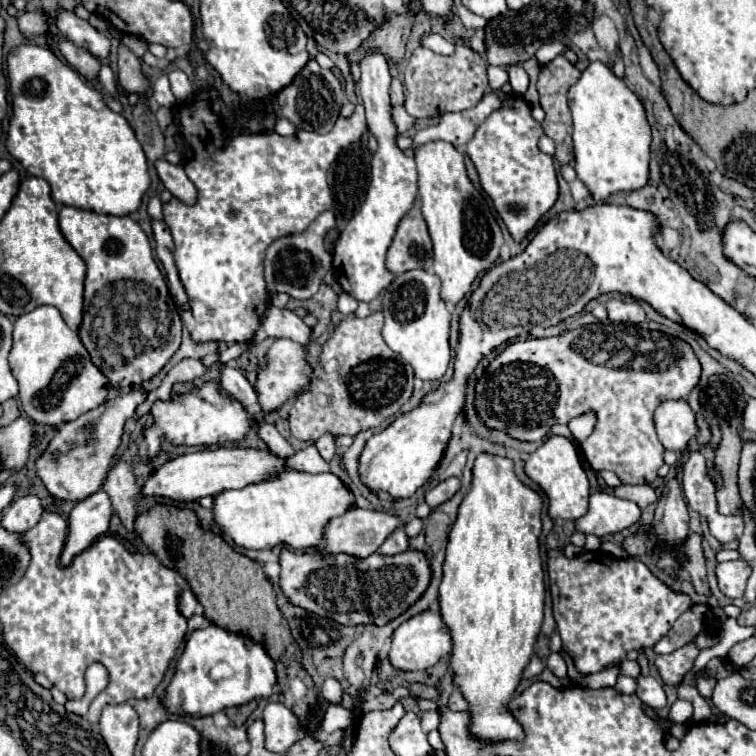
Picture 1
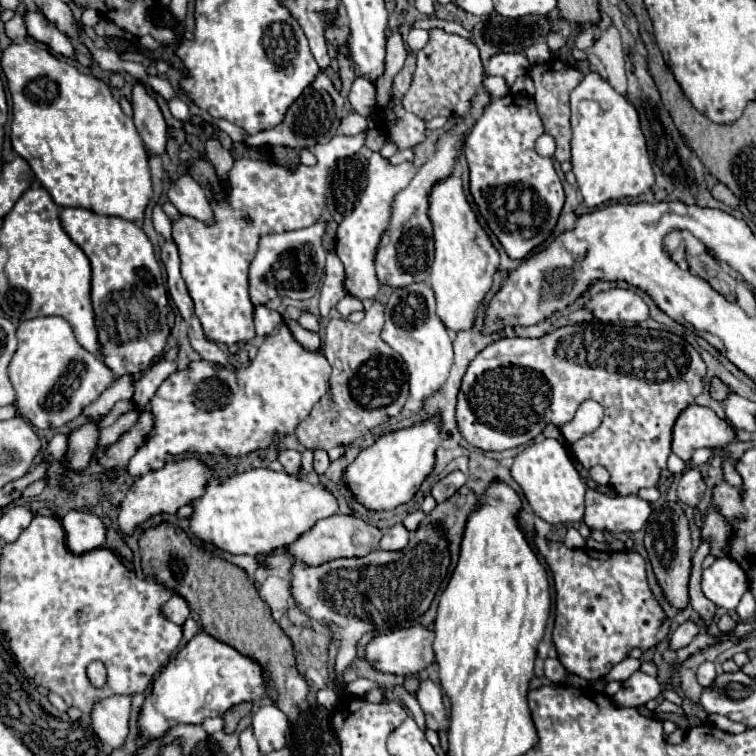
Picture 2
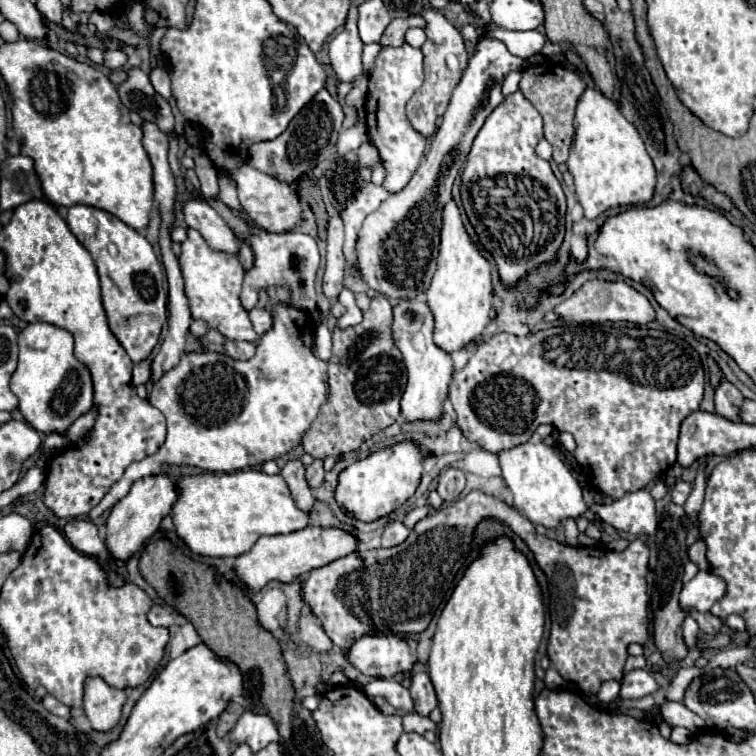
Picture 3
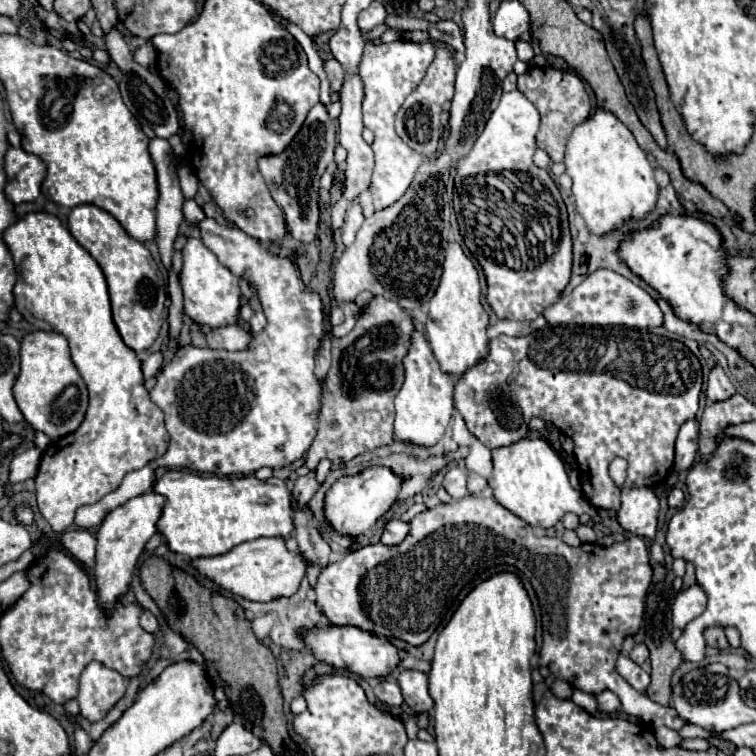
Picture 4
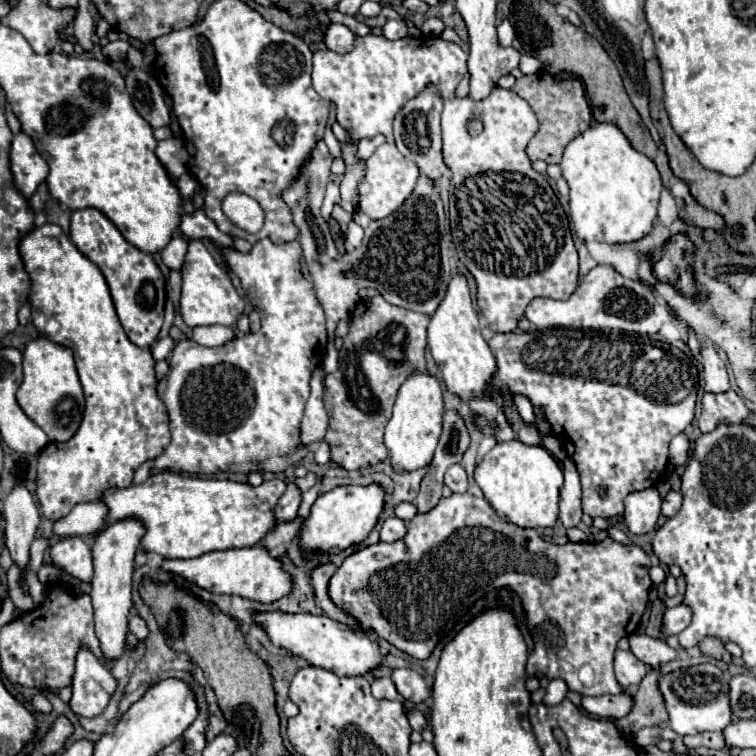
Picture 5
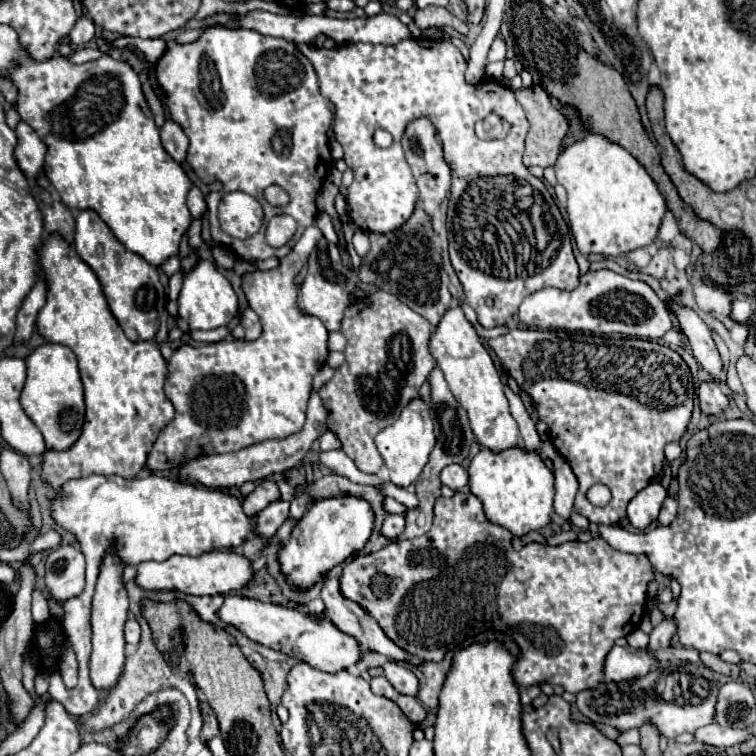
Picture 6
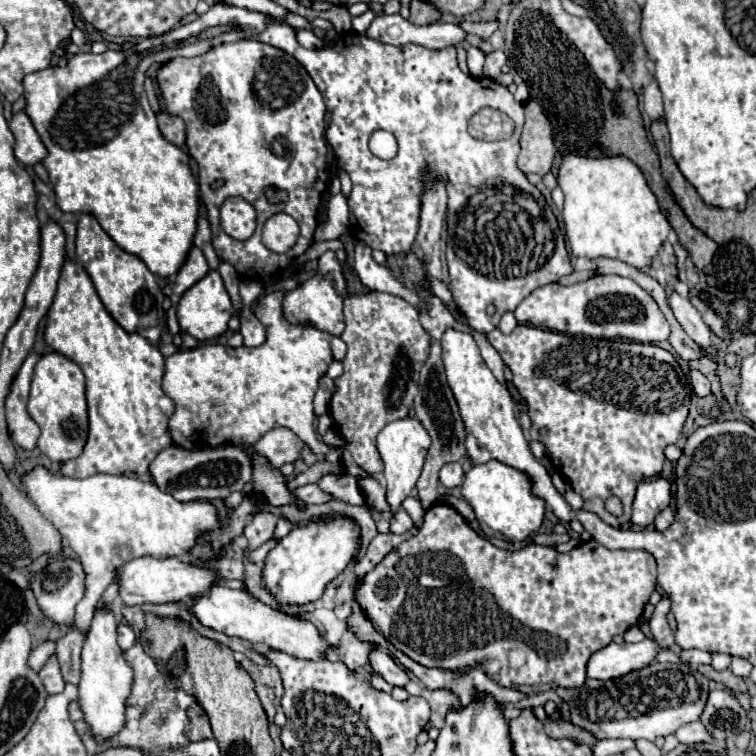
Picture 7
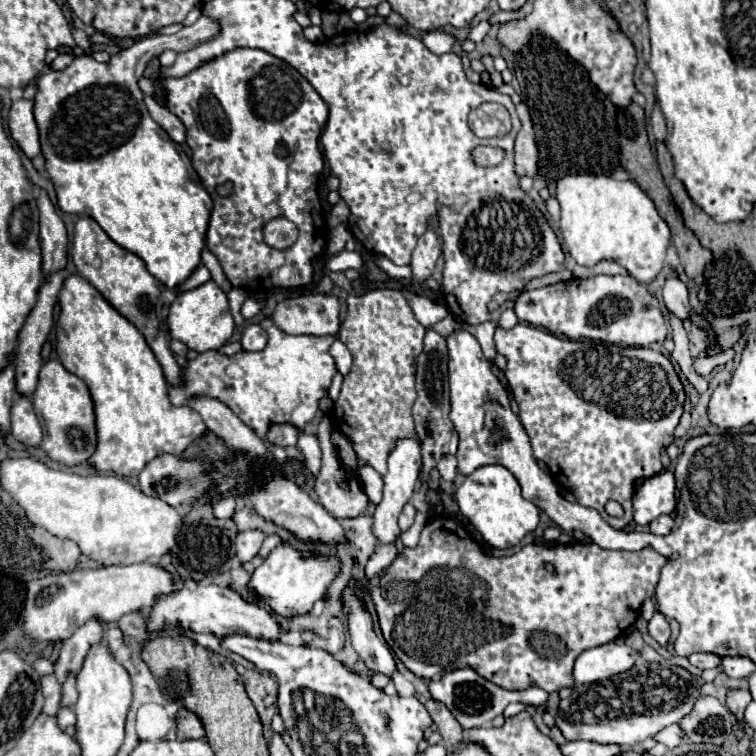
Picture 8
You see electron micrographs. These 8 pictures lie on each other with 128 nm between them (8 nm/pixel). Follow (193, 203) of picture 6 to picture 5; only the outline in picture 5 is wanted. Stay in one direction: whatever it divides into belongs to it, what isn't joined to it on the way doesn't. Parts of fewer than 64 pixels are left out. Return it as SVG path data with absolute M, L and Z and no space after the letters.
M184 174L184 176L178 178L176 186L178 186L178 190L180 190L180 194L182 194L184 198L192 198L194 188L196 188L196 178L194 178L192 174Z

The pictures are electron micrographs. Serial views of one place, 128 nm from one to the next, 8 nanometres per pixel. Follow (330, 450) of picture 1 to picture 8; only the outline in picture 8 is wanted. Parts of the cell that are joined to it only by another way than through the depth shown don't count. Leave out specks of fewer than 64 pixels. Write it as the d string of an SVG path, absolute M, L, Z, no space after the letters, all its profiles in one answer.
M260 530L240 532L238 538L236 538L236 554L238 554L240 562L252 560L252 558L258 554L258 550L260 550L264 538L266 538L266 534L260 532Z

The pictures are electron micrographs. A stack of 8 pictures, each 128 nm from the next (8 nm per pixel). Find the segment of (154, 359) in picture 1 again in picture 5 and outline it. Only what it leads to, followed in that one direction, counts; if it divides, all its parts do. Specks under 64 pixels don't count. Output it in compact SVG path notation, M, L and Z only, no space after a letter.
M82 208L72 212L70 238L78 246L78 250L102 270L128 340L140 348L152 346L164 322L164 284L166 284L154 258L132 246L120 234L120 230L108 220L108 216L104 216L96 208Z

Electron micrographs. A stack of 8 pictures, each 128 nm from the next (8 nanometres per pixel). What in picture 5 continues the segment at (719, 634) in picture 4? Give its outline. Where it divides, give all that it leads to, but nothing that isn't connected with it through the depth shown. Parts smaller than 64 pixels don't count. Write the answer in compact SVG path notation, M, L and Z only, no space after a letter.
M706 636L698 646L700 646L700 650L702 650L704 654L708 654L708 656L720 658L720 660L724 660L724 662L730 662L730 660L732 660L730 654L728 654L726 648L724 648L724 642L722 642L722 640L716 640L714 636Z

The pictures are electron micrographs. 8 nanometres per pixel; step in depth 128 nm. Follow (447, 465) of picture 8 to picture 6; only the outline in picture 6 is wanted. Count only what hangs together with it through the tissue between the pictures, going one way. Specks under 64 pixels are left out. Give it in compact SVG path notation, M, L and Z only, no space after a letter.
M450 464L440 474L442 484L450 486L452 490L462 490L468 484L468 472L460 464Z

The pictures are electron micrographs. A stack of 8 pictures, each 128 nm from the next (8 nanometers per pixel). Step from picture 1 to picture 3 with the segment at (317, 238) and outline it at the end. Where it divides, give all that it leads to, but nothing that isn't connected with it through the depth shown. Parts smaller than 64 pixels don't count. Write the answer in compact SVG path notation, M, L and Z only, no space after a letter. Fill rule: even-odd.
M220 174L220 176L218 176L218 186L220 186L218 198L220 198L226 206L230 206L232 210L236 210L238 214L246 214L246 212L244 212L244 208L242 208L242 204L238 202L236 186L230 182L230 178L228 178L226 174ZM248 224L250 228L250 244L254 250L254 264L244 274L244 290L242 290L242 306L246 310L252 310L258 302L258 292L268 288L280 288L288 286L292 294L292 304L300 310L314 310L316 308L316 270L320 266L320 254L316 240L310 234L302 232L284 232L284 234L272 234L262 230L256 224Z

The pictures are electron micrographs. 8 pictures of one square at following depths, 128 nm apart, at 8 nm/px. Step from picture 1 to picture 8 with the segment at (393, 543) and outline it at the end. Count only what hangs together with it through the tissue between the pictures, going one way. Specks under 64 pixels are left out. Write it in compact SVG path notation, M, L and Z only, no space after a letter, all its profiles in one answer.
M406 504L404 510L402 510L402 514L400 514L398 526L400 526L402 532L406 532L412 526L412 522L414 522L414 506L412 504Z

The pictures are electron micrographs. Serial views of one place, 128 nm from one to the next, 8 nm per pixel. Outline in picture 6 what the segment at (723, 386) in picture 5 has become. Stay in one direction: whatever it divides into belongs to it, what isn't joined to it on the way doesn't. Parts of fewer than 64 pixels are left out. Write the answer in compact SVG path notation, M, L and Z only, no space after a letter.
M676 308L682 332L686 334L686 338L690 340L690 346L694 350L694 358L700 362L700 366L710 374L710 378L718 384L722 384L722 358L716 350L716 344L712 340L712 330L702 322L702 318L690 310L690 308Z

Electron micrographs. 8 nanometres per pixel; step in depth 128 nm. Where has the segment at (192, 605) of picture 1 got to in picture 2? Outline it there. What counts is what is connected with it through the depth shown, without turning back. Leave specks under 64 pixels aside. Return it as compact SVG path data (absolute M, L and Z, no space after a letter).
M174 594L162 608L164 616L168 620L172 620L174 624L184 624L184 620L190 616L190 606L188 602L180 596L180 594Z

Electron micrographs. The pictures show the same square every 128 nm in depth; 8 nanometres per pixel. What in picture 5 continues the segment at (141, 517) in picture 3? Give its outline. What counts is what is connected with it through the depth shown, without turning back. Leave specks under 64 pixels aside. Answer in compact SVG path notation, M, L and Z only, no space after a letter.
M128 518L118 520L116 524L108 524L102 532L96 534L92 546L94 558L94 578L92 578L92 606L94 606L94 624L96 636L100 640L102 652L106 658L120 658L124 654L126 634L128 634L128 612L132 608L132 572L134 572L134 556L140 548L140 540L144 538L142 520Z

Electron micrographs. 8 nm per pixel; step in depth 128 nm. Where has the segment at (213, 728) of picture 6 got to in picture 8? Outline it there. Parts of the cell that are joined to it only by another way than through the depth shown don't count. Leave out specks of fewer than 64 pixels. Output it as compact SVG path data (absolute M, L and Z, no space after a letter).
M180 708L176 714L176 722L178 722L178 738L180 740L190 740L190 738L204 738L206 730L200 722L200 718L190 712L188 708Z

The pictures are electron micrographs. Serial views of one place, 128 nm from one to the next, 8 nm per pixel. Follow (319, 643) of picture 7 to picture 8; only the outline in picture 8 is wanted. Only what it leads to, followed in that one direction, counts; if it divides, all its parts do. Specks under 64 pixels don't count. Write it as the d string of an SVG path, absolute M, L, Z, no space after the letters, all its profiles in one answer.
M184 582L180 590L160 596L152 612L148 616L148 630L160 630L164 626L182 626L190 628L192 632L204 632L204 634L216 634L218 638L224 636L256 636L260 640L278 640L284 636L282 626L274 620L274 616L258 606L246 602L238 592L232 588L222 588L218 584L198 584L198 582Z

